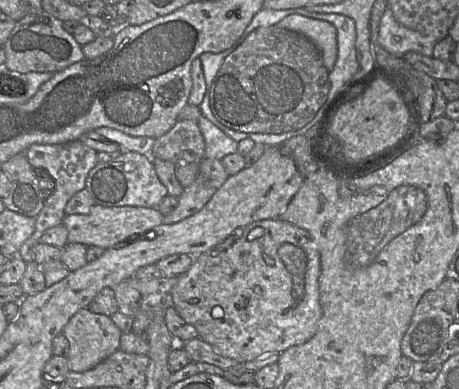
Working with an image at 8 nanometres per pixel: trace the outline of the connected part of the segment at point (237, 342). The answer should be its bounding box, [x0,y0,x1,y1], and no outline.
[172,218,322,362]

